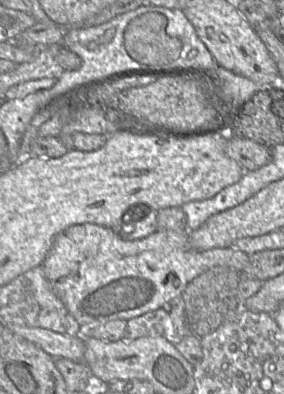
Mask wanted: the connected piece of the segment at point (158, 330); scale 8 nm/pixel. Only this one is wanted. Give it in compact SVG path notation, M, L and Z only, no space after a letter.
M168 306L147 312L127 321L124 340L134 340L146 336L165 336L169 341L176 336L168 312Z

